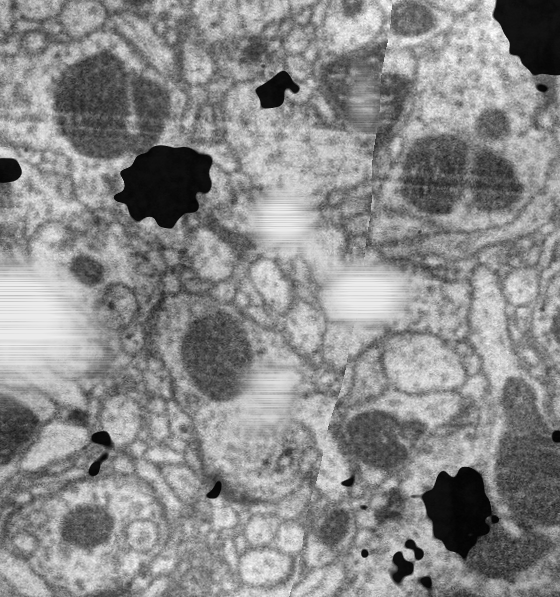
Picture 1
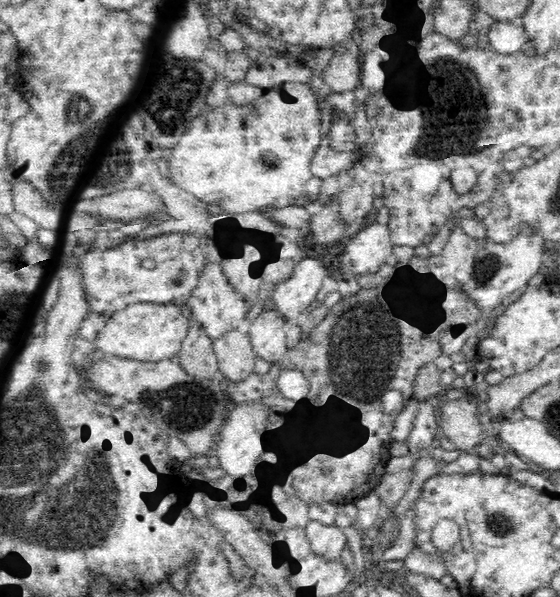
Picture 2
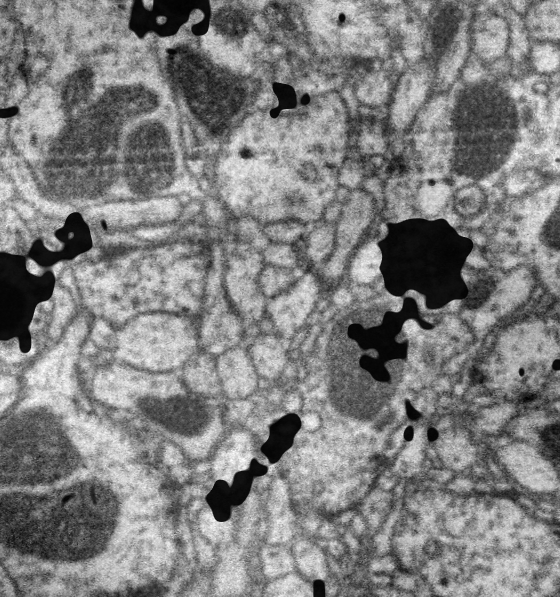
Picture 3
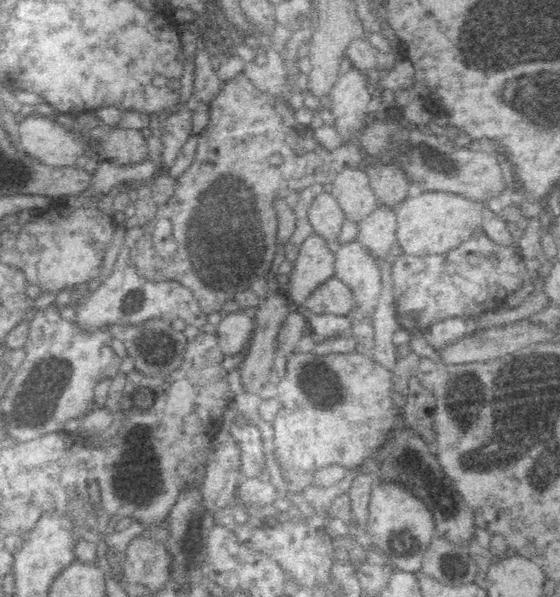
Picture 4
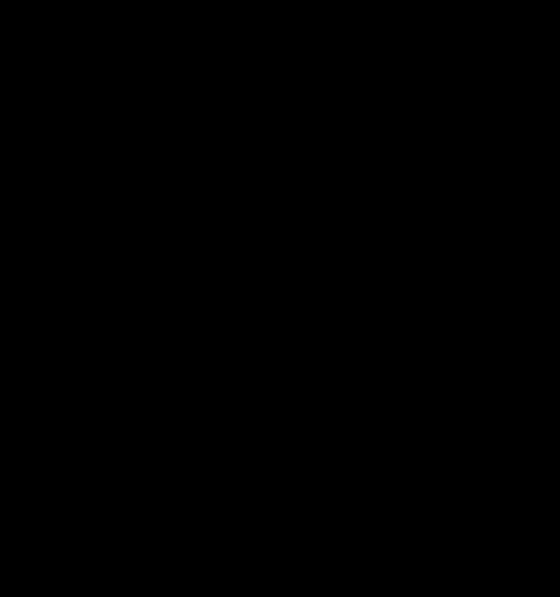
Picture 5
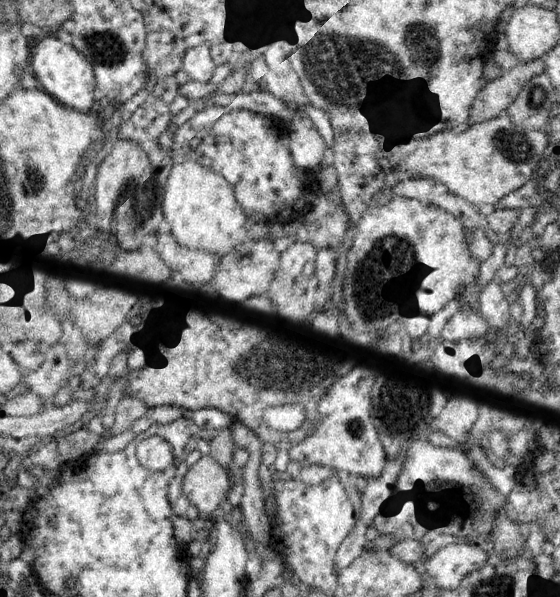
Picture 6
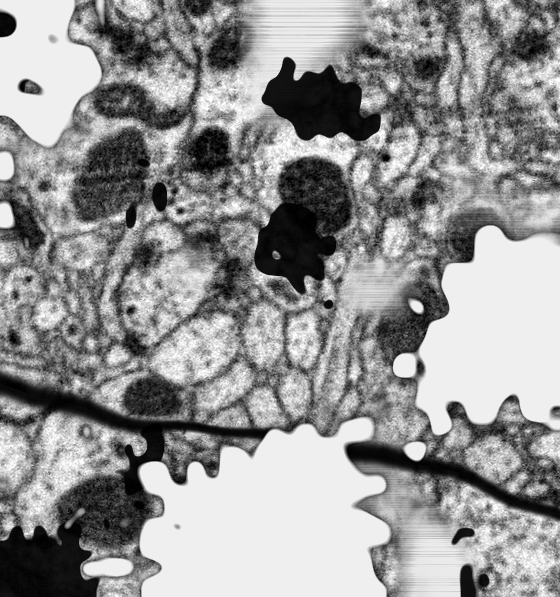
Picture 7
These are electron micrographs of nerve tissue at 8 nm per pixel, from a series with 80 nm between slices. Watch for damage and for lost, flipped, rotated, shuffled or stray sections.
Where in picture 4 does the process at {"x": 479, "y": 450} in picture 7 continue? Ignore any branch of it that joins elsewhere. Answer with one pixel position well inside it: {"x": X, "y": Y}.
{"x": 125, "y": 146}

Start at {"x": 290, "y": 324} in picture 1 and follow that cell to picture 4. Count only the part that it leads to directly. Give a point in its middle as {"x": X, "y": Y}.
{"x": 325, "y": 217}

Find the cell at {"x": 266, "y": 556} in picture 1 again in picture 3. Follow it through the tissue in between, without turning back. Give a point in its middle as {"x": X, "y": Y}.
{"x": 294, "y": 596}

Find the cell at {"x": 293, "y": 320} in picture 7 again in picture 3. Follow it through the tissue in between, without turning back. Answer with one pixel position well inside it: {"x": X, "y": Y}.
{"x": 288, "y": 312}

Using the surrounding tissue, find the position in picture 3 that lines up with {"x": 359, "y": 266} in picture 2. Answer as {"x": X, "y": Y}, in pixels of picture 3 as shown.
{"x": 361, "y": 282}

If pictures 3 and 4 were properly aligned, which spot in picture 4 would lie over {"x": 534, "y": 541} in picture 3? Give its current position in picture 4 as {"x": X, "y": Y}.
{"x": 36, "y": 68}

